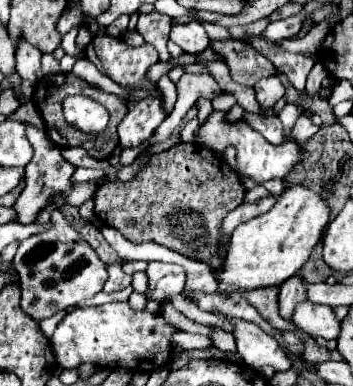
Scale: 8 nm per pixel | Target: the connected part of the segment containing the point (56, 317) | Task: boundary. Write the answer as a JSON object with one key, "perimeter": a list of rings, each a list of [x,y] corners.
{"perimeter":[[[61,311],[39,322],[39,326],[41,330],[43,331],[43,333],[48,339],[52,337],[57,325],[64,318],[65,314],[66,311]]]}

